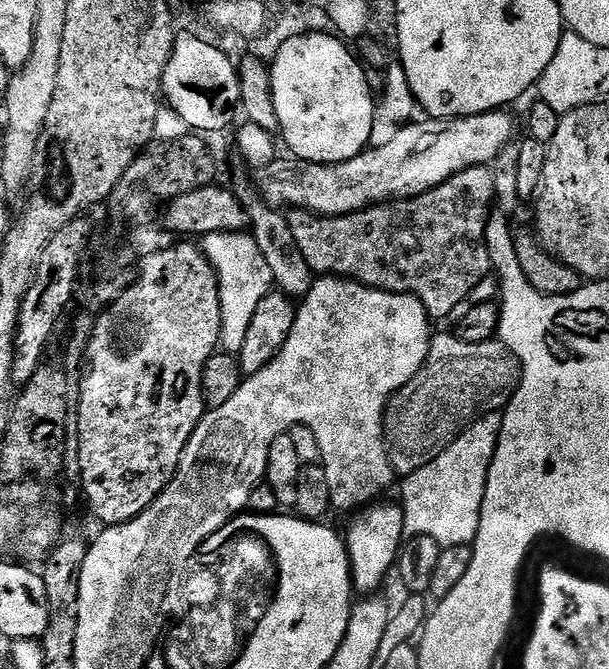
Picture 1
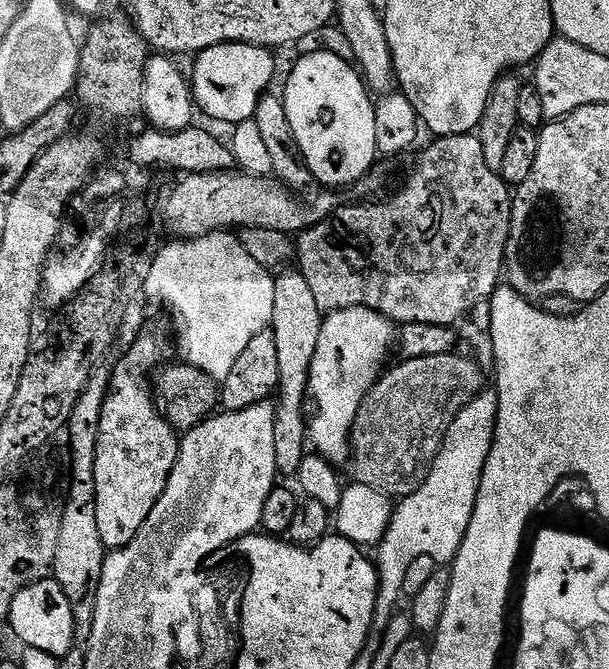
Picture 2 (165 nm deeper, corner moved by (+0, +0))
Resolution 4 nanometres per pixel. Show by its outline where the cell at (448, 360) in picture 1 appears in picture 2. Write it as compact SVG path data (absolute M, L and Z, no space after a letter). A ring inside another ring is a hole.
M447 352L438 354L438 358L401 359L397 368L389 367L376 381L366 394L352 427L350 469L356 475L353 476L355 483L370 486L370 490L378 490L378 494L389 498L403 498L414 494L414 490L426 482L454 418L486 388L483 370L460 355Z

